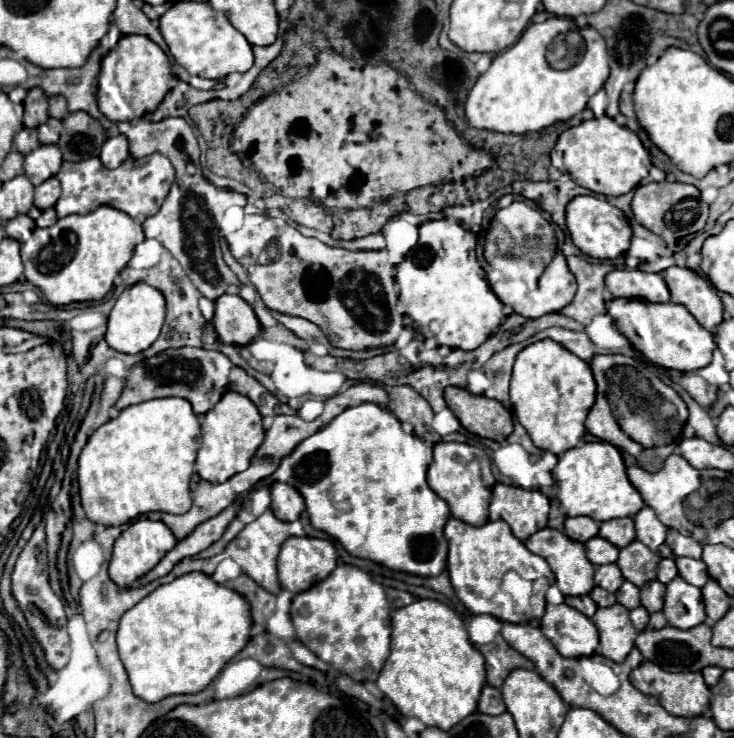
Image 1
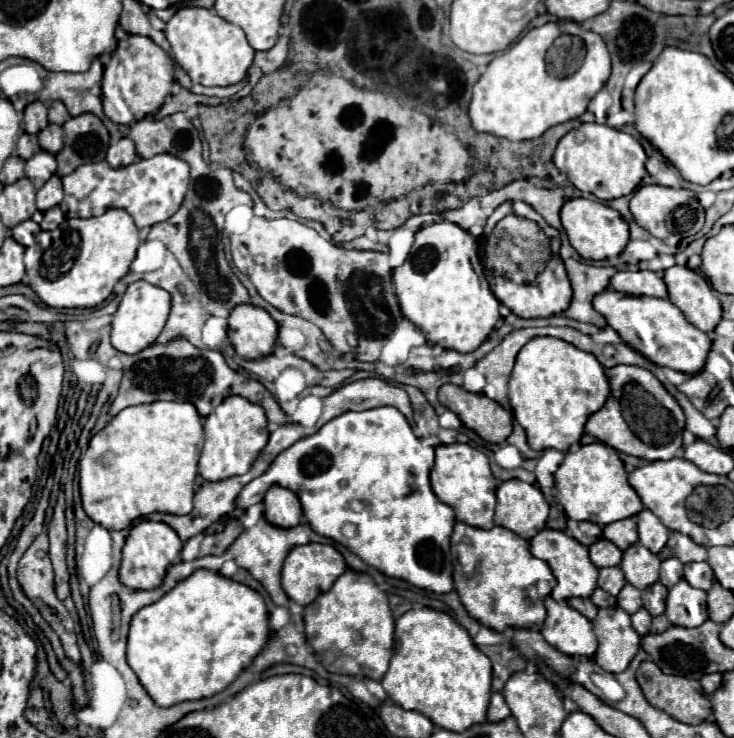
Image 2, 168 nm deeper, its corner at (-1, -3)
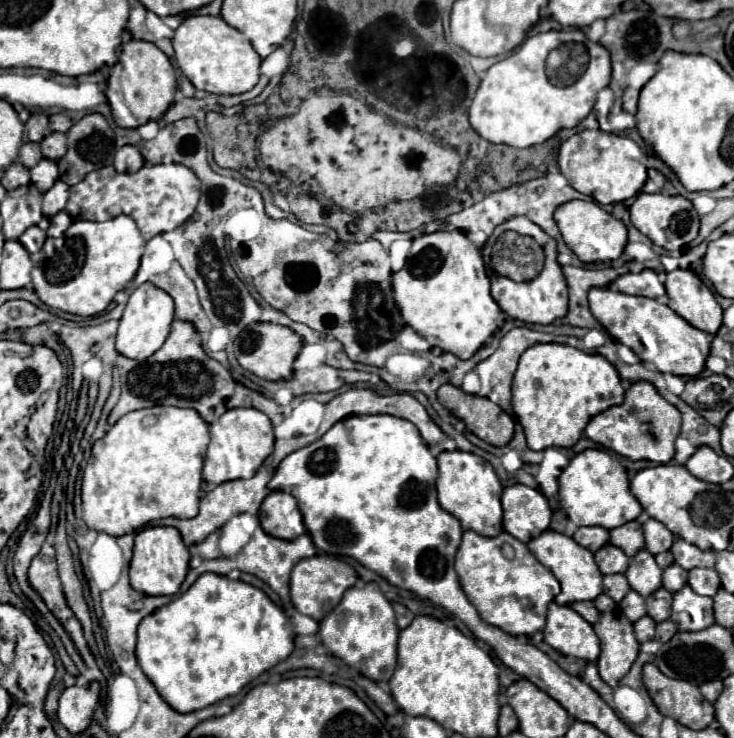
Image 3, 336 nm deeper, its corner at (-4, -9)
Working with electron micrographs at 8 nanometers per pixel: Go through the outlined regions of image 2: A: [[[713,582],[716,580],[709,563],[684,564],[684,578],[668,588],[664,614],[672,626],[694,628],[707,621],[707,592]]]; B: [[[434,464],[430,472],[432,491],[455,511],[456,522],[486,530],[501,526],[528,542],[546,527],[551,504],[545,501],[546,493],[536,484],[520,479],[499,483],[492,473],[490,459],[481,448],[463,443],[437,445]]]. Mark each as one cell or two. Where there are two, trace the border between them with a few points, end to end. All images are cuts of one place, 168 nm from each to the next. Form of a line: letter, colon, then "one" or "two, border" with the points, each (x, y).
A: two, border (684, 577), (692, 586), (701, 588), (706, 592)
B: two, border (499, 483), (495, 490), (496, 503), (493, 513), (493, 521), (496, 525)

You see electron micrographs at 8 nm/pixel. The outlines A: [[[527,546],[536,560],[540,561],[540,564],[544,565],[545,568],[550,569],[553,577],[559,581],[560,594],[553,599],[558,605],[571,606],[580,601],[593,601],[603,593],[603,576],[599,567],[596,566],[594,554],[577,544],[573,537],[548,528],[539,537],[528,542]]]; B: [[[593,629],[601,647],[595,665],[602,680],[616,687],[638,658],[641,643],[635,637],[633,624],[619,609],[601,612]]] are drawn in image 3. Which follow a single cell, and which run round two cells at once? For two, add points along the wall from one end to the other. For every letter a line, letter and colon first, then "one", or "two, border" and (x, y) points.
A: one
B: one

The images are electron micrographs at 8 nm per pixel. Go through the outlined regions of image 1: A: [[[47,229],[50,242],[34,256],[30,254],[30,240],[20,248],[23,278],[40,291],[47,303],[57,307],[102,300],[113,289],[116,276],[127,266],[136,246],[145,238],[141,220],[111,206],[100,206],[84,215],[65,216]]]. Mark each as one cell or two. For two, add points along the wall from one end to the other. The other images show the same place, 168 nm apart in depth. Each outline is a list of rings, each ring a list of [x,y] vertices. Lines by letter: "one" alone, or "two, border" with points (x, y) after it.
A: one

